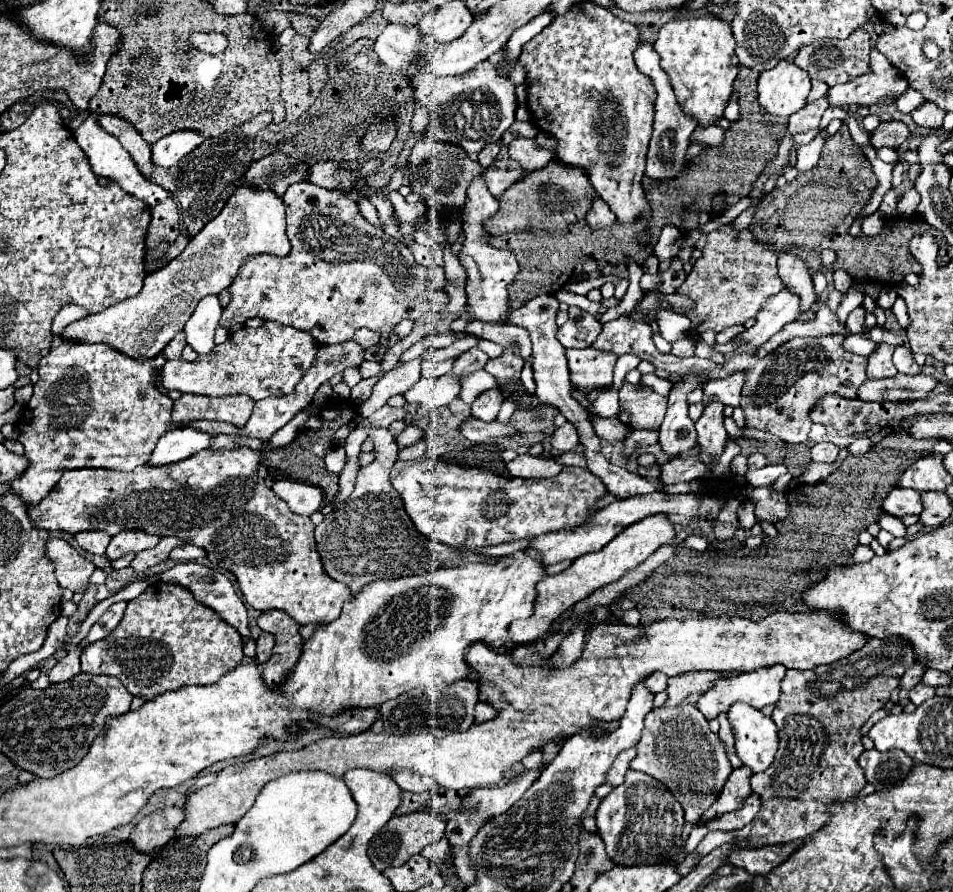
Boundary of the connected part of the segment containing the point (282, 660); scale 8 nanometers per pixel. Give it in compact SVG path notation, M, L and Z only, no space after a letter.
M266 611L258 617L258 627L274 635L276 643L272 657L262 665L262 681L268 689L280 689L302 655L304 639L300 637L300 625L284 611Z

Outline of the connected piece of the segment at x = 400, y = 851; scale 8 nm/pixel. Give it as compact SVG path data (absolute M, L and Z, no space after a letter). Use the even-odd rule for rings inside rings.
M420 809L410 815L392 817L382 827L382 831L378 835L374 835L372 841L368 843L368 857L370 857L372 865L378 867L378 871L384 871L386 867L398 867L398 865L406 863L412 855L420 853L424 845L436 843L444 835L444 827L446 827L446 823L436 815L436 811L430 811L430 809Z

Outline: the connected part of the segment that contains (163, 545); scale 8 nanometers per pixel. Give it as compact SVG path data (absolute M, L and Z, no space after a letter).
M162 537L156 547L146 549L146 551L142 551L142 553L138 553L134 557L134 561L132 561L134 571L144 571L144 569L148 569L152 565L158 565L160 561L166 561L170 551L180 547L180 545L186 545L186 541L182 541L178 537Z

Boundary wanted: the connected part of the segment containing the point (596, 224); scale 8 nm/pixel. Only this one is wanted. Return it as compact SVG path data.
M594 199L594 207L590 215L586 217L586 223L592 231L610 231L616 225L616 215L610 211L610 207L602 199Z

